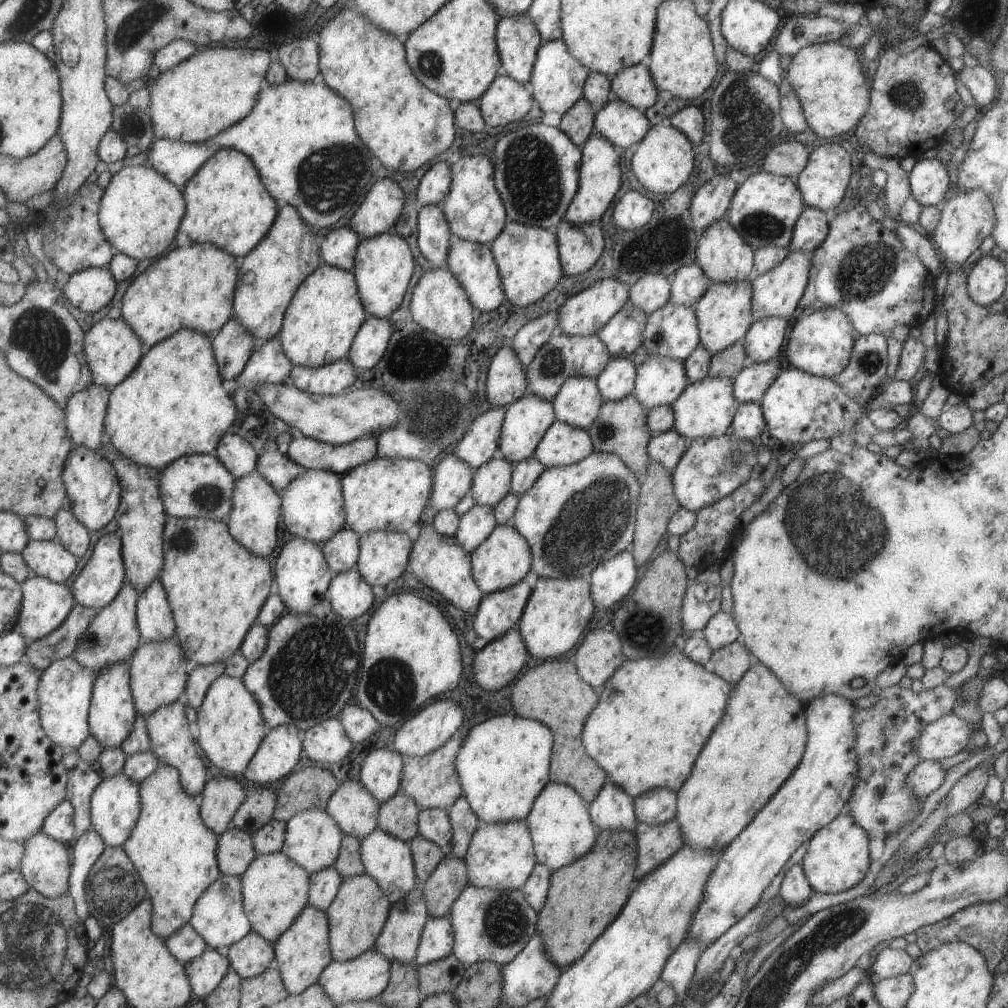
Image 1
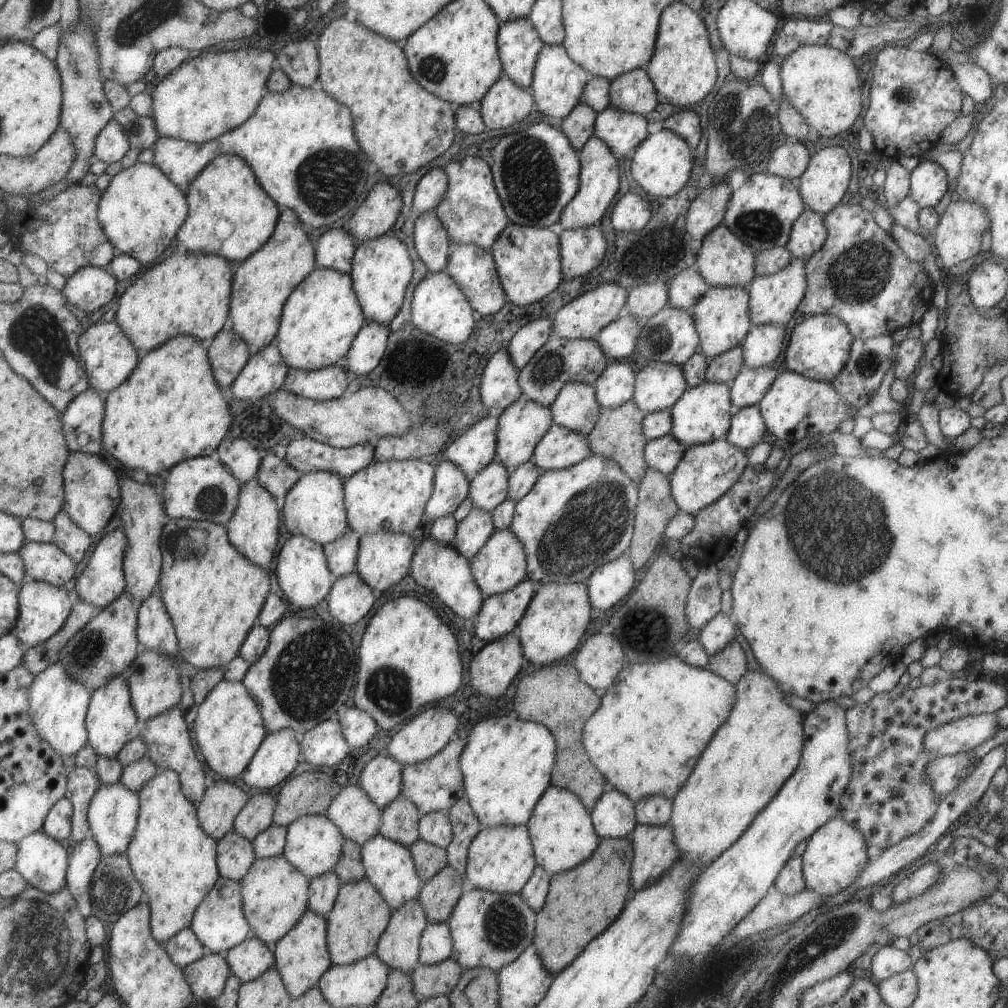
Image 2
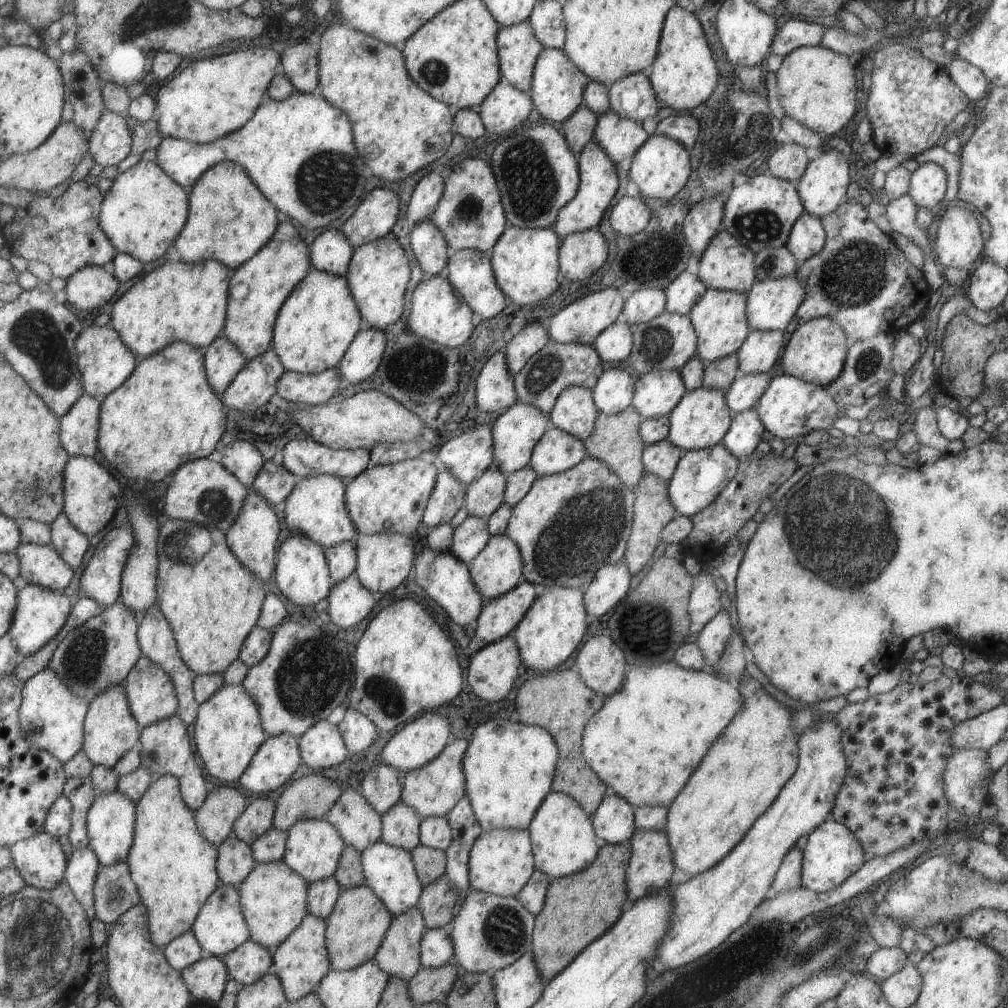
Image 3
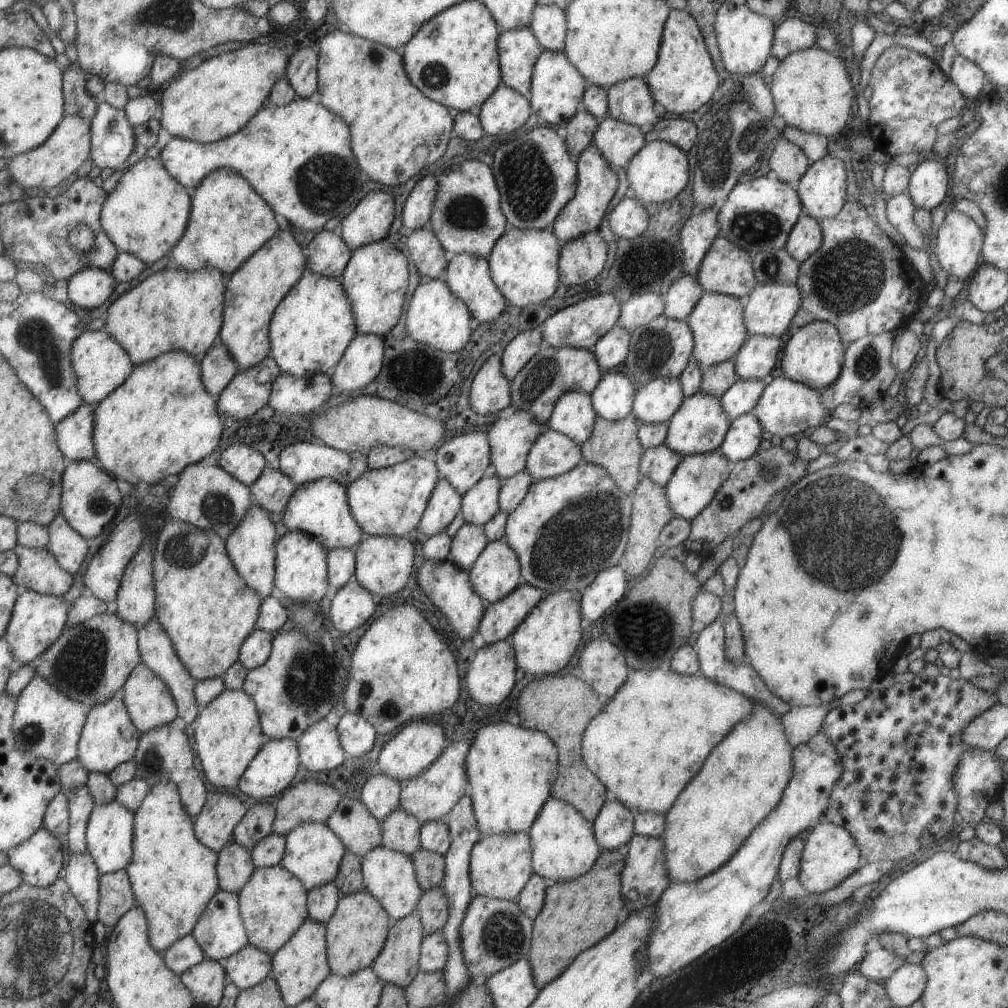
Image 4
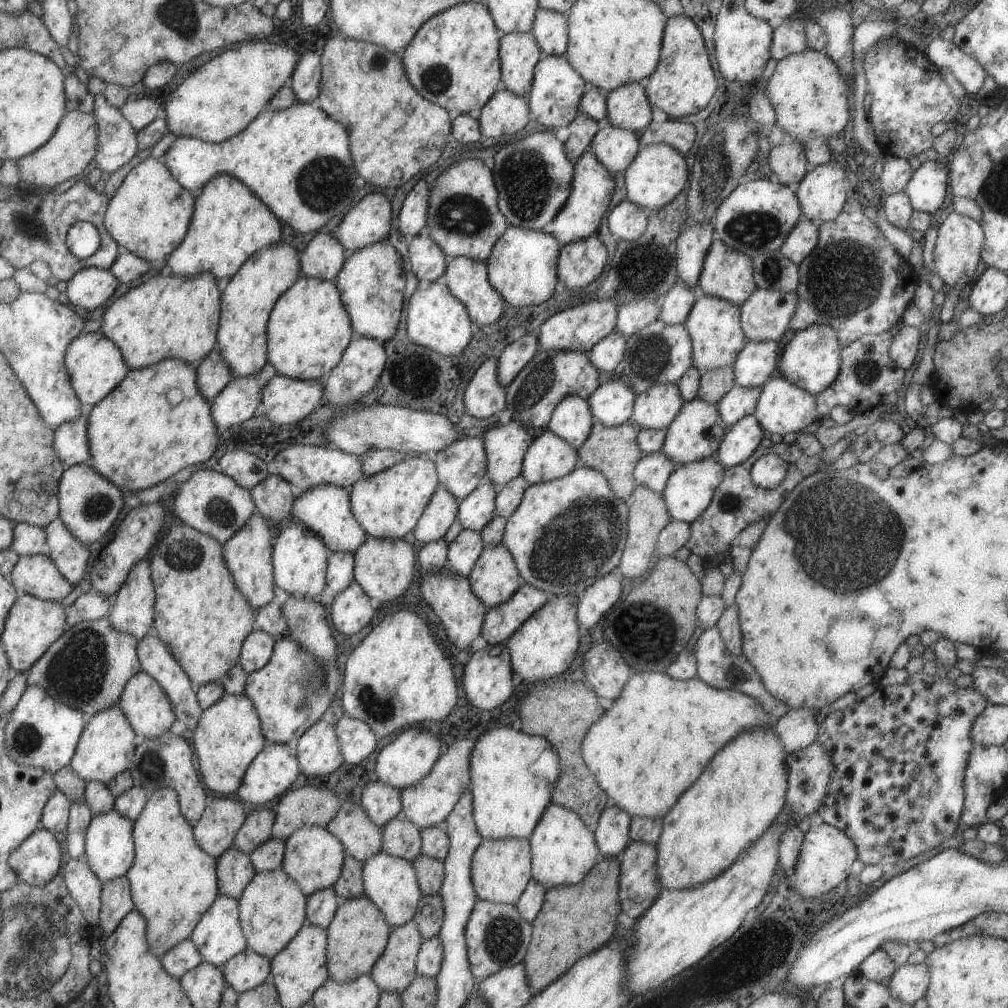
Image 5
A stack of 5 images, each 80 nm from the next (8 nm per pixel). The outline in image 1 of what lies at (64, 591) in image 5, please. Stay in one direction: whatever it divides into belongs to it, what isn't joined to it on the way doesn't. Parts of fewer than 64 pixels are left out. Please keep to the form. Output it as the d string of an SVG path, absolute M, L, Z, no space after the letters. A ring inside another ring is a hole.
M29 539L20 555L25 564L33 570L33 574L54 583L64 583L73 574L75 563L78 561L78 558L56 539L51 541Z

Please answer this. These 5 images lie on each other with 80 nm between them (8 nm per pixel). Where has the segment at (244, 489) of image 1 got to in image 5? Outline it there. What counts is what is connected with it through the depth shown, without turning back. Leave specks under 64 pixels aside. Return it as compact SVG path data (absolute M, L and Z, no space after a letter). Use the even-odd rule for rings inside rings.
M255 511L233 536L222 544L222 555L238 591L246 596L248 603L257 610L265 603L276 599L276 589L272 575L272 545L269 522Z

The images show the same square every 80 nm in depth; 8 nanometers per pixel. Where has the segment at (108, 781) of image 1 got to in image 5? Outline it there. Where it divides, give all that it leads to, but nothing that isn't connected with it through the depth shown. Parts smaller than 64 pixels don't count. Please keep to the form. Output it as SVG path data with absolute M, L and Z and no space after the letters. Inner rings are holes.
M113 806L92 815L84 834L86 861L101 883L124 875L134 859L132 820L123 816Z

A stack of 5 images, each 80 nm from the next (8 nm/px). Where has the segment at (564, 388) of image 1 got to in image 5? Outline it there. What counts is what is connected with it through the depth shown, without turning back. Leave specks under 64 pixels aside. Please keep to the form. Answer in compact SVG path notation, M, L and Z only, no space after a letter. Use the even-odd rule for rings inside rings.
M566 396L555 405L547 430L565 439L575 450L589 436L592 414L588 399L582 396Z

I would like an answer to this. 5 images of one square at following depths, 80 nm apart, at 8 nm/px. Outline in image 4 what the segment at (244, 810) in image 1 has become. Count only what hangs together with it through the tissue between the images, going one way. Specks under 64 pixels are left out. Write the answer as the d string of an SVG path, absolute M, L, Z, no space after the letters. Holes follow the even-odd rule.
M257 801L250 806L233 827L232 838L248 851L264 836L272 832L275 809L267 801Z

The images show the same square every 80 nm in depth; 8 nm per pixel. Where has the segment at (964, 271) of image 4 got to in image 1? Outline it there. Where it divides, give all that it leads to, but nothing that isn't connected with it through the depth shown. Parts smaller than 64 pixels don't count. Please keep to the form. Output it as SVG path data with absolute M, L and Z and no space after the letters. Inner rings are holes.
M971 189L967 192L954 190L939 213L939 224L932 232L932 238L937 244L937 252L949 262L961 265L967 256L979 248L985 236L990 236L996 223L995 211L989 197L981 189Z

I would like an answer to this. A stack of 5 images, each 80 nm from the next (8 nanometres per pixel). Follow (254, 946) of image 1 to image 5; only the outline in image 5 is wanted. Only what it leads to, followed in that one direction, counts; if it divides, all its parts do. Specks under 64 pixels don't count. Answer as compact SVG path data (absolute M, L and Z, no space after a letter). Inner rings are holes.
M246 948L226 960L220 971L226 984L239 994L269 980L270 960Z

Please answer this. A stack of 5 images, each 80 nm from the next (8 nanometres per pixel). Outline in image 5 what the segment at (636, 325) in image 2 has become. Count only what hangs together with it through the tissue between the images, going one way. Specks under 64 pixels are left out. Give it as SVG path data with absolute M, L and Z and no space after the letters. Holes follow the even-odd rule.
M615 330L604 336L597 344L591 347L588 355L591 364L597 370L611 372L618 362L621 362L625 352L626 338Z

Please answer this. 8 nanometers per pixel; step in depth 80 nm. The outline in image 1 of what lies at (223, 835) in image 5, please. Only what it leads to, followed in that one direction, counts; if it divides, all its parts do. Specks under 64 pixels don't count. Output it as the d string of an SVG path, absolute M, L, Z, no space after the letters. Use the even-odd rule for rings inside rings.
M217 773L205 782L199 794L200 819L219 836L231 825L232 816L245 797L243 786L234 777Z

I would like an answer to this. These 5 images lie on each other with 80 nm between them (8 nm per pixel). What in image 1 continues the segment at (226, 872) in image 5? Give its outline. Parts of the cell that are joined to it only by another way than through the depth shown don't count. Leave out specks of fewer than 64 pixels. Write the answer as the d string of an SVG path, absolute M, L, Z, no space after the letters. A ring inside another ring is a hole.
M230 825L217 837L216 861L220 874L239 878L247 865L256 857L252 836Z

